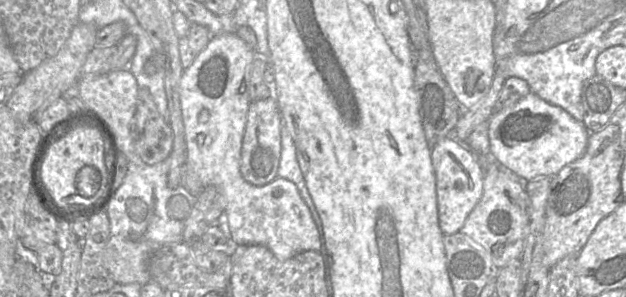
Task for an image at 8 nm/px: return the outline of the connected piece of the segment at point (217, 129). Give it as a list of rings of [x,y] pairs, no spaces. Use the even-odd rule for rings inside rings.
[[[222,33],[212,37],[194,62],[184,69],[179,96],[186,140],[186,161],[181,175],[181,186],[192,195],[198,195],[208,186],[215,186],[225,199],[225,224],[230,242],[234,246],[262,245],[279,260],[290,259],[304,251],[320,251],[321,233],[312,213],[296,185],[277,177],[264,186],[246,182],[240,173],[240,155],[247,112],[252,102],[244,81],[245,71],[256,58],[256,53],[235,33]]]

